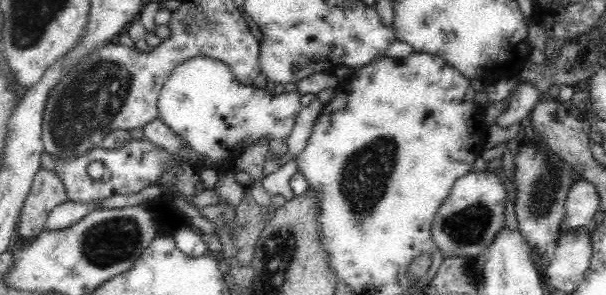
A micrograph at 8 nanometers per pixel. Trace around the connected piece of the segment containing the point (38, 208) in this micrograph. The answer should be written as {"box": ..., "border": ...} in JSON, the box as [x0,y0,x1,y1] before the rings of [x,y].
{"box":[16,167,67,242],"border":[[[46,167],[45,170],[37,170],[17,218],[16,235],[31,242],[44,230],[48,214],[67,200],[61,179]]]}

